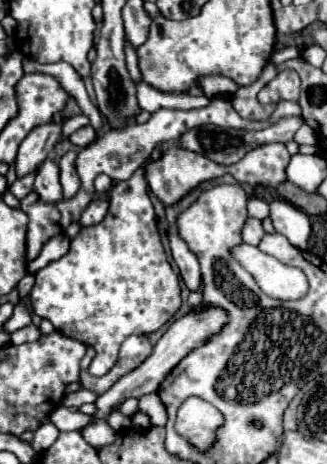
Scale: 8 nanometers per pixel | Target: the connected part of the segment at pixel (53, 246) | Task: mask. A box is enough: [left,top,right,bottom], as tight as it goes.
[26,234,70,274]

